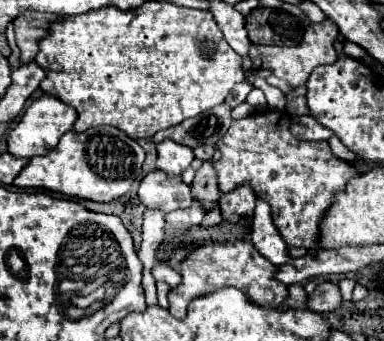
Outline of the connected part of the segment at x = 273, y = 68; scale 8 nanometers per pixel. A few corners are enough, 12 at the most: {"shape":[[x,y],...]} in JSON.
{"shape":[[309,22],[297,46],[251,44],[257,70],[269,70],[291,88],[313,68],[337,58],[337,24]]}

